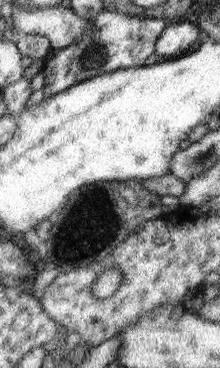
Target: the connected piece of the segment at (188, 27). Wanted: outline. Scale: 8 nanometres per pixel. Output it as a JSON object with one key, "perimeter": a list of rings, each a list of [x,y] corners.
{"perimeter":[[[179,21],[163,30],[157,38],[155,53],[167,59],[184,55],[197,41],[197,37],[199,37],[199,27],[195,23]]]}

